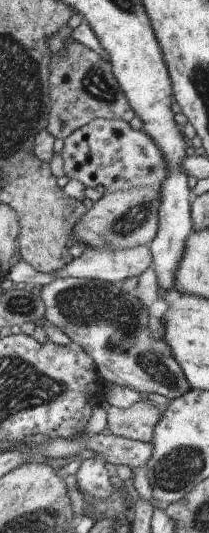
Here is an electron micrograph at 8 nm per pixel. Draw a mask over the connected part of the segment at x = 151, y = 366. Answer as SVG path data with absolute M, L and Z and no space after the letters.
M70 277L47 285L40 294L48 307L49 322L57 324L72 337L73 342L81 344L90 353L105 381L115 386L129 387L144 396L147 393L158 393L168 402L185 395L191 387L184 371L175 361L172 349L162 339L152 337L148 328L147 308L141 307L135 293L125 293L121 286L121 283Z

